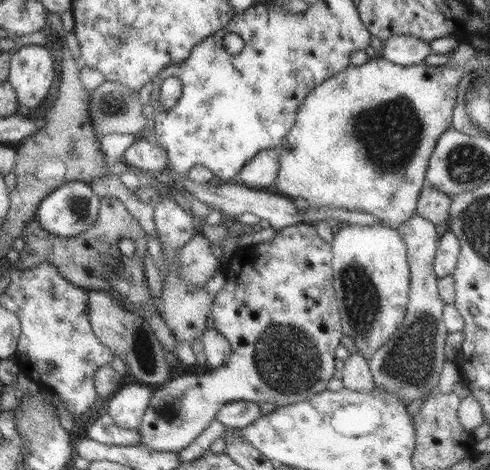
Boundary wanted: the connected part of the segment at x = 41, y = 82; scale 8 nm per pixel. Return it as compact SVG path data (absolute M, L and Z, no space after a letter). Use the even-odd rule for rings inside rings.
M30 44L11 54L8 80L16 91L19 104L36 108L46 98L54 82L54 58L48 48Z

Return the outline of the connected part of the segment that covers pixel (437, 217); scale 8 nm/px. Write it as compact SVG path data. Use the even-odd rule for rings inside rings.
M425 182L417 202L415 214L429 220L432 224L442 225L449 220L451 202L450 194L444 194Z

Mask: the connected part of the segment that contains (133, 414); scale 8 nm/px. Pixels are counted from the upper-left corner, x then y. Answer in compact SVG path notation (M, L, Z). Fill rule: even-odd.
M146 383L123 384L108 398L108 413L113 421L125 429L136 430L153 397L154 389Z

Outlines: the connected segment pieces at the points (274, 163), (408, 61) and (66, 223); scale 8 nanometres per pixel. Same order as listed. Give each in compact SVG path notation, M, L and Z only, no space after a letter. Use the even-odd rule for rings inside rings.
M279 148L266 149L245 163L239 172L240 182L249 187L263 189L277 181L279 170Z
M393 34L386 39L382 58L399 66L415 66L425 63L426 58L433 54L430 44L405 34Z
M74 180L64 183L46 196L38 205L35 218L46 232L60 237L78 236L94 226L100 207L100 197L94 194L92 187L85 182Z

